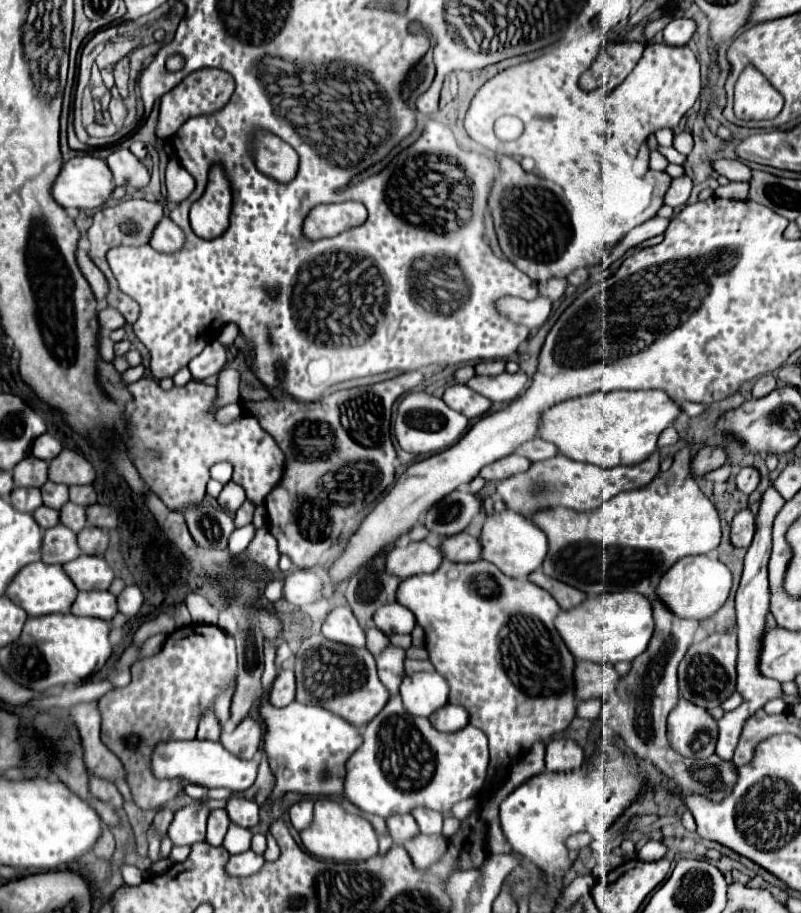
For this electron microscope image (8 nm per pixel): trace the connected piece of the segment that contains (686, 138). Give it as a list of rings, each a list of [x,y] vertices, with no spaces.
[[[690,132],[677,133],[673,139],[673,147],[683,155],[689,155],[694,146],[694,139]]]

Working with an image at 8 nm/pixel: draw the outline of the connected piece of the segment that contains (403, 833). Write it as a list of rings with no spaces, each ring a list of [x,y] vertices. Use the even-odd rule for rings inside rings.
[[[391,815],[385,823],[389,829],[389,835],[393,837],[393,841],[397,845],[403,845],[407,839],[411,839],[419,833],[419,827],[417,827],[413,815]]]

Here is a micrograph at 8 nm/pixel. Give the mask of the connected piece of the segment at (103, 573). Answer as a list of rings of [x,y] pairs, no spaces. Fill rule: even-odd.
[[[81,555],[69,563],[63,565],[63,571],[69,575],[69,579],[75,583],[79,591],[107,591],[107,587],[113,581],[113,571],[101,557]]]

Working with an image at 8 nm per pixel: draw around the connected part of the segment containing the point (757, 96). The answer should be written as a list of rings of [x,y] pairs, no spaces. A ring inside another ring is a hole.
[[[751,65],[740,74],[734,89],[734,113],[739,119],[773,119],[783,109],[783,99],[769,81]]]

